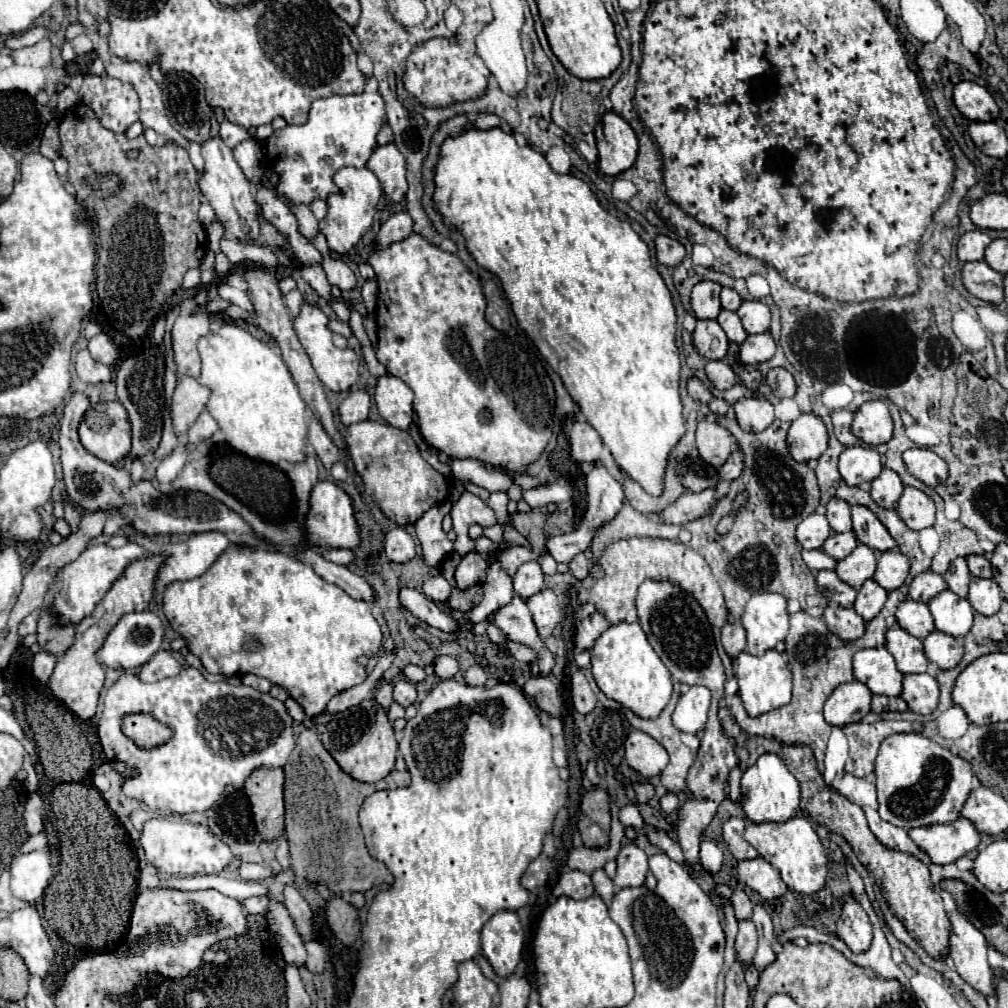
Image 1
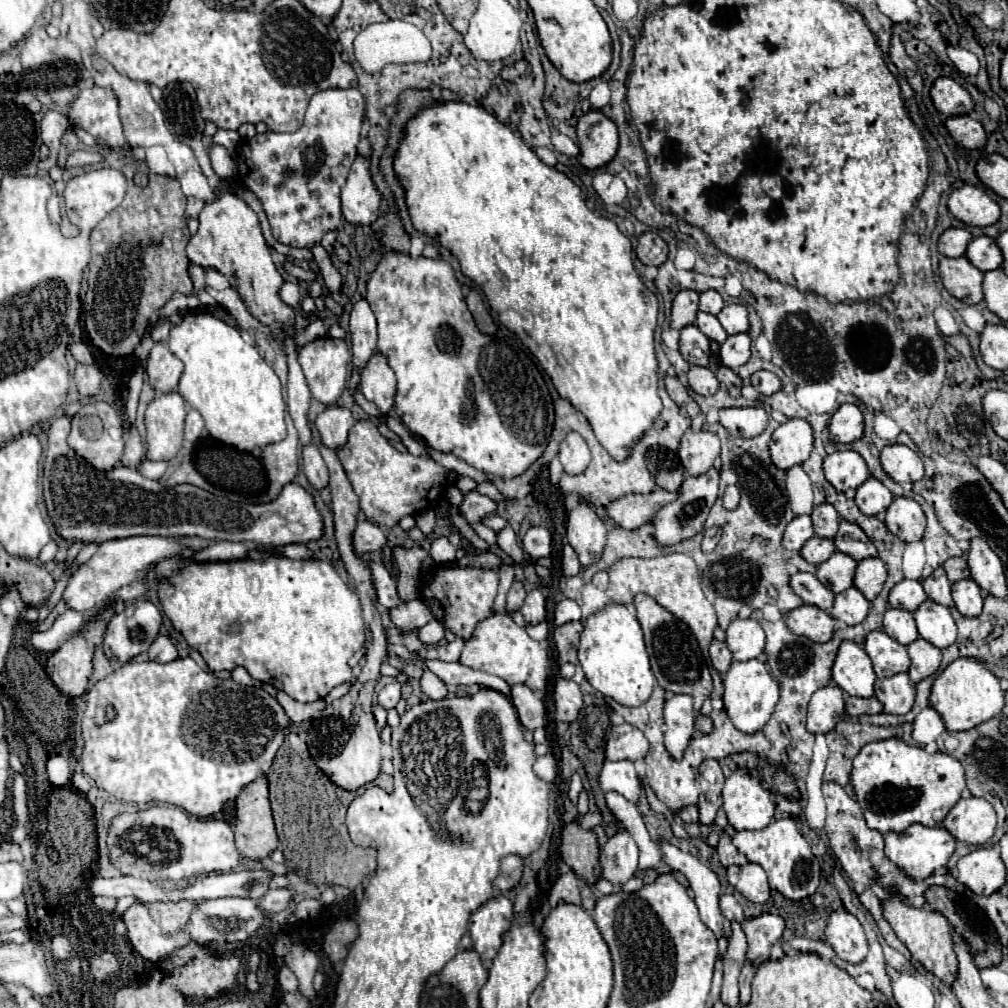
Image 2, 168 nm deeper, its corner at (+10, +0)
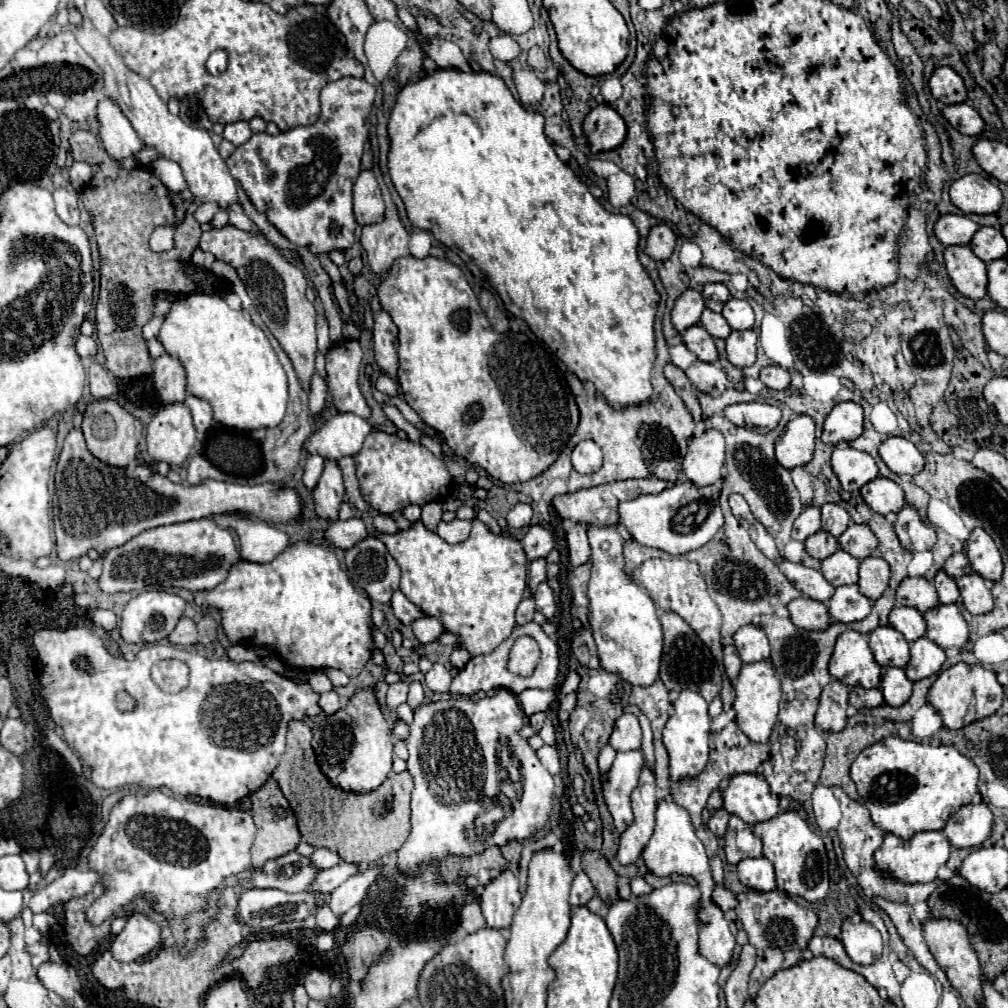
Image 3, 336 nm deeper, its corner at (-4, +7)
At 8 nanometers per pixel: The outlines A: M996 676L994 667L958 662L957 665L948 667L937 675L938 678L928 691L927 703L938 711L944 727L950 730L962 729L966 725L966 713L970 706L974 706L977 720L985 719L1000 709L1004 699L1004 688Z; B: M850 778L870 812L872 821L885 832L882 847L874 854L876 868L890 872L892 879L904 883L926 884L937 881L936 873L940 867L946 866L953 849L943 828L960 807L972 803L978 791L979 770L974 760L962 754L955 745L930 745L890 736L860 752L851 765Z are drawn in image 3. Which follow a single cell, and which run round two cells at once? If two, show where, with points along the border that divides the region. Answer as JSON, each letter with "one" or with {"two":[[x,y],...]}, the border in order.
{"A":"one","B":{"two":[[942,830],[920,830],[908,838],[891,832],[885,832]]}}

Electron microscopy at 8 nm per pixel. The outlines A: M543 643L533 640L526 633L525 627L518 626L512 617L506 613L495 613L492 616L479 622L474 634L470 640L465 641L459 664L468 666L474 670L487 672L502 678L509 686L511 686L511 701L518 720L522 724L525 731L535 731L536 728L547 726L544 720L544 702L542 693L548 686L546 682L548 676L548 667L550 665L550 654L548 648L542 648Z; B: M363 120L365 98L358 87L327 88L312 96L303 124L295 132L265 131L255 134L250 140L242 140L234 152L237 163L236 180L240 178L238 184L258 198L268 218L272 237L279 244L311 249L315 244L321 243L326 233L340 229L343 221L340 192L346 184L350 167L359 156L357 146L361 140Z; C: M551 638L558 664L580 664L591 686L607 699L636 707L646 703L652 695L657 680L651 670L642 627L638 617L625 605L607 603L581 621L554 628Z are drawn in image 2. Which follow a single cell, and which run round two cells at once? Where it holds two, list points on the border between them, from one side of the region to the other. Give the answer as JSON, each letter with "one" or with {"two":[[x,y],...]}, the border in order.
{"A":{"two":[[511,687],[515,684],[522,684],[541,694]]},"B":"one","C":{"two":[[582,620],[576,653],[579,663]]}}

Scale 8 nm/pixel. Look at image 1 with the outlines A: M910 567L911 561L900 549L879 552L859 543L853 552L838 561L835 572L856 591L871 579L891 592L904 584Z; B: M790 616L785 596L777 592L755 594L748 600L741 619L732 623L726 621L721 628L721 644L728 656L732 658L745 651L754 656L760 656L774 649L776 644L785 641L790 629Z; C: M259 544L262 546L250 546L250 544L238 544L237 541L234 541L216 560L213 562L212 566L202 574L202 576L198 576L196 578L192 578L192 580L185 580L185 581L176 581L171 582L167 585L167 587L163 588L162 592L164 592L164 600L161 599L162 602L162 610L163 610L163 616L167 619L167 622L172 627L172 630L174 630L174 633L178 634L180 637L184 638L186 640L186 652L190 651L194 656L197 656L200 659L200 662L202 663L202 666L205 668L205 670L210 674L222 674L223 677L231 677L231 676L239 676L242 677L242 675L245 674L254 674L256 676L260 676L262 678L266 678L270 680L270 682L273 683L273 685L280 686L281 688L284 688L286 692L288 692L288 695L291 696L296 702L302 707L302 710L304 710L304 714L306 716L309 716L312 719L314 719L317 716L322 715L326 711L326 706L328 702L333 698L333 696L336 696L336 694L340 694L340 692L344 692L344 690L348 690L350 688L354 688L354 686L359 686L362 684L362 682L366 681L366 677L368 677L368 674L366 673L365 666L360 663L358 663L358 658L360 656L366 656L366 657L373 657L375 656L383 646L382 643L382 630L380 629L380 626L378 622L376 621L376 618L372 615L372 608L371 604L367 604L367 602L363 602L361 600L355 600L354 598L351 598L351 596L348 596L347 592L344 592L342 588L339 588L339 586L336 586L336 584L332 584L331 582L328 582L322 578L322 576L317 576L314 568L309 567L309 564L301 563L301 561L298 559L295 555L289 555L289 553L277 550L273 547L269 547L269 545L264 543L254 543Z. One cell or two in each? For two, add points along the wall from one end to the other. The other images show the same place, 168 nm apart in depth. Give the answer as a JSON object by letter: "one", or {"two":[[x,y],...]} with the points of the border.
{"A":{"two":[[877,551],[875,555],[875,570],[871,579]]},"B":{"two":[[740,620],[746,635],[745,650]]},"C":"one"}

